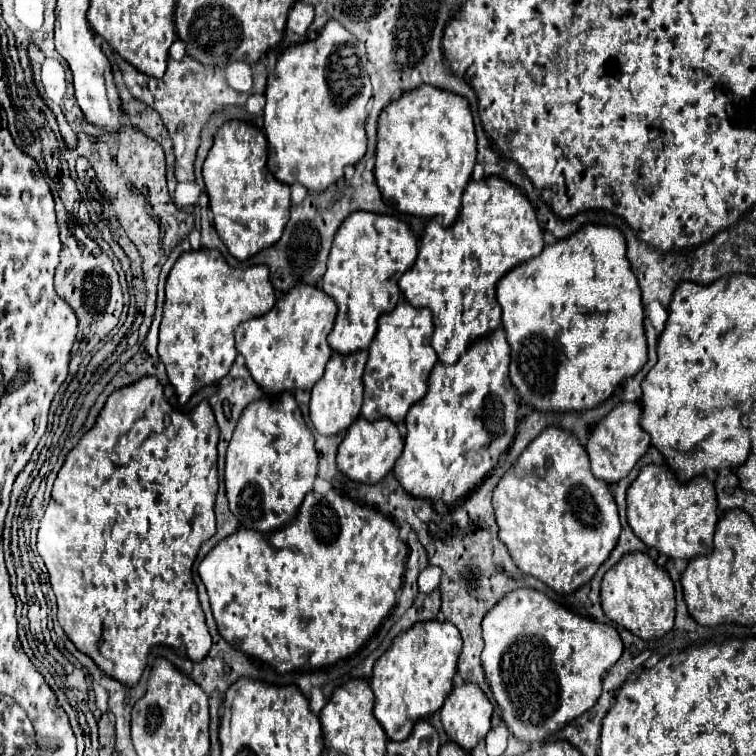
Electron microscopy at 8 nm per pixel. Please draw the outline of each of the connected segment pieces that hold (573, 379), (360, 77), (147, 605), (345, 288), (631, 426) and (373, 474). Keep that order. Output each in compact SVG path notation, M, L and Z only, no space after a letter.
M585 225L577 233L567 239L561 239L553 245L545 245L541 255L529 259L517 267L513 267L499 283L497 283L497 301L503 309L503 329L507 341L511 345L511 365L509 365L509 379L517 387L519 397L523 403L539 409L539 411L585 411L595 409L599 403L609 399L613 391L623 385L625 379L633 377L645 363L647 363L647 341L643 335L643 303L641 303L641 289L639 283L629 267L627 253L625 253L625 237L621 231L603 225Z
M329 19L317 39L291 45L277 59L273 75L267 79L265 109L263 109L263 131L267 137L269 171L281 183L301 183L309 191L325 191L329 185L343 177L347 165L355 165L367 151L365 119L367 101L371 99L371 81L365 71L365 45L355 39L339 21Z
M143 377L123 389L117 389L109 395L105 407L101 409L95 425L81 437L75 449L67 455L55 485L51 493L51 501L47 505L47 511L41 519L39 531L37 531L37 551L45 561L53 593L57 599L57 617L61 629L67 633L67 637L73 641L73 645L91 657L97 667L101 667L107 675L113 675L123 685L137 685L145 665L147 655L155 645L165 645L171 649L183 649L185 655L193 661L203 661L211 649L211 635L205 625L205 615L197 599L197 589L193 583L193 561L201 549L201 545L215 535L215 495L217 495L217 441L219 441L219 427L215 423L213 409L207 401L201 401L191 413L175 411L165 395L163 387L155 377Z
M355 211L349 219L345 219L345 223L341 223L341 231L337 231L337 239L333 241L333 247L329 253L327 271L323 275L323 291L337 303L335 327L329 333L329 345L333 351L347 355L347 353L369 349L369 343L377 333L379 317L383 313L391 313L399 303L401 291L397 281L405 271L409 271L409 267L413 267L415 257L417 257L417 239L407 227L407 223L395 217Z
M621 403L617 405L603 421L597 423L593 429L585 449L589 455L591 471L597 479L607 483L617 483L619 479L627 477L635 463L647 453L649 449L649 435L639 425L641 419L641 405L639 403Z
M359 417L347 429L347 435L339 445L337 467L351 481L373 485L373 483L379 483L393 469L393 463L397 461L401 451L403 451L403 439L391 421L387 421L387 419L367 421L367 419Z

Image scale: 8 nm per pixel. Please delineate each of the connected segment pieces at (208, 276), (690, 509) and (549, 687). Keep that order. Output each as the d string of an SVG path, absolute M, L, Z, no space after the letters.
M217 249L183 253L167 277L165 293L159 357L167 367L179 403L187 403L197 389L229 373L237 357L235 329L239 323L269 311L275 305L275 293L265 265L235 269L225 263Z
M645 465L637 479L627 489L627 519L633 533L647 545L671 559L693 559L713 551L713 533L717 525L717 495L715 487L707 477L691 479L689 483L677 483L673 471L667 465Z
M517 589L501 599L501 603L483 617L483 639L485 649L481 665L489 679L493 697L501 707L501 719L515 739L531 745L541 743L563 729L569 721L589 711L601 695L603 675L623 655L623 643L615 627L581 617L535 589Z

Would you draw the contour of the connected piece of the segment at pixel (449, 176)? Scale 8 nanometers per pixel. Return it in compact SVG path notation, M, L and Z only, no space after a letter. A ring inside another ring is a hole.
M429 85L417 87L389 103L389 107L385 107L377 119L377 161L373 169L375 183L383 195L383 201L393 205L399 213L421 219L441 219L445 227L451 227L459 215L461 195L471 179L475 157L475 127L469 103L449 91Z

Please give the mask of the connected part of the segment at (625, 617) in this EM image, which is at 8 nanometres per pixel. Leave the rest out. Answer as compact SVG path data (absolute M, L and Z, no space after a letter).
M641 551L625 555L613 565L601 581L601 603L605 615L631 631L633 635L653 641L665 637L673 629L675 619L675 589L667 571L661 569L651 557Z

